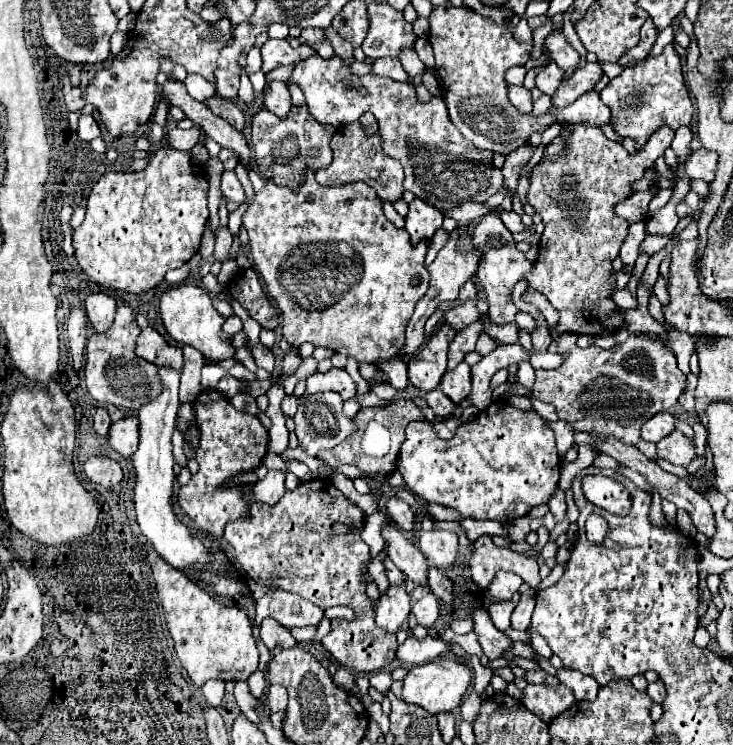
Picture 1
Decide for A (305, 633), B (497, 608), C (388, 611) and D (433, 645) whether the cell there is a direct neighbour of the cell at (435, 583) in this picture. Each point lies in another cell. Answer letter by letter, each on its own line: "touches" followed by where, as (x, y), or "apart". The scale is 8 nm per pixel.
A: apart
B: apart
C: apart
D: apart

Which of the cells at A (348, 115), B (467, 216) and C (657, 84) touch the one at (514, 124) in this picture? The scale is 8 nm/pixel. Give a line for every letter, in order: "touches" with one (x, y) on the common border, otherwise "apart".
A: touches (454, 124)
B: apart
C: touches (608, 107)

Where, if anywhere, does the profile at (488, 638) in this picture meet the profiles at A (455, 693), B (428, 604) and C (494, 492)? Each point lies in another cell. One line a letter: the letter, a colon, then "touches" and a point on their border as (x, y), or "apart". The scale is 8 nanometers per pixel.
A: apart
B: apart
C: apart

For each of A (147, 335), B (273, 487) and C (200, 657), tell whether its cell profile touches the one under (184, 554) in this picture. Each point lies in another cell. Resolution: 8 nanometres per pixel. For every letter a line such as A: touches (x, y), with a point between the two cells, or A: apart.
A: touches (169, 365)
B: apart
C: touches (167, 561)

